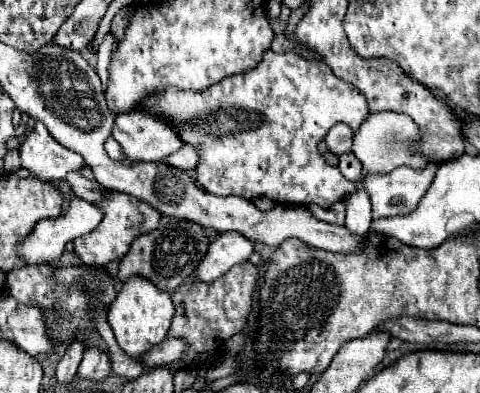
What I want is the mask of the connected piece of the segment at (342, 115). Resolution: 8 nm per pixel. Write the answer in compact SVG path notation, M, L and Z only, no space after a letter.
M265 51L263 53L263 59L257 63L257 67L245 71L245 73L239 73L239 75L231 75L231 77L225 77L223 81L211 85L209 89L205 91L185 91L185 89L179 89L179 87L173 87L169 85L163 93L159 95L151 95L147 99L143 99L139 103L139 109L145 111L145 113L151 113L155 117L163 117L171 127L177 129L177 135L183 143L191 145L197 153L199 153L199 161L197 161L197 167L195 167L195 181L209 193L213 195L239 195L239 197L245 197L245 199L255 199L255 197L269 197L273 199L275 203L279 205L309 205L309 203L317 203L321 207L331 207L335 201L343 201L343 197L349 197L349 193L353 193L355 189L355 183L345 179L343 173L339 171L339 167L333 167L327 163L327 159L323 157L323 153L319 151L319 141L325 139L327 131L335 125L335 123L347 123L351 129L357 129L361 125L361 121L369 115L369 107L367 107L367 99L365 95L341 81L339 77L333 75L333 71L329 69L329 65L325 65L325 61L309 61L309 59L303 59L295 53L275 53L275 51Z

